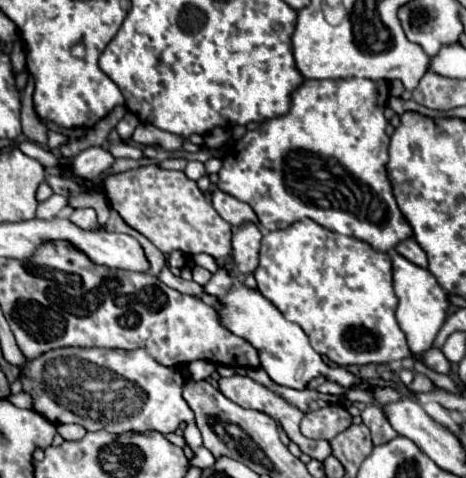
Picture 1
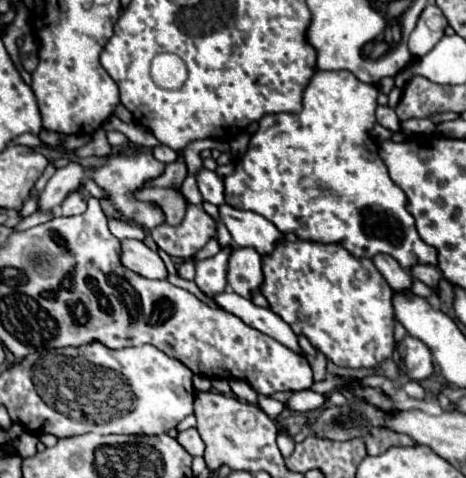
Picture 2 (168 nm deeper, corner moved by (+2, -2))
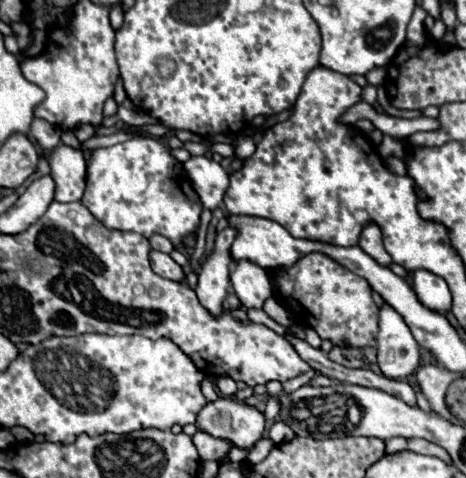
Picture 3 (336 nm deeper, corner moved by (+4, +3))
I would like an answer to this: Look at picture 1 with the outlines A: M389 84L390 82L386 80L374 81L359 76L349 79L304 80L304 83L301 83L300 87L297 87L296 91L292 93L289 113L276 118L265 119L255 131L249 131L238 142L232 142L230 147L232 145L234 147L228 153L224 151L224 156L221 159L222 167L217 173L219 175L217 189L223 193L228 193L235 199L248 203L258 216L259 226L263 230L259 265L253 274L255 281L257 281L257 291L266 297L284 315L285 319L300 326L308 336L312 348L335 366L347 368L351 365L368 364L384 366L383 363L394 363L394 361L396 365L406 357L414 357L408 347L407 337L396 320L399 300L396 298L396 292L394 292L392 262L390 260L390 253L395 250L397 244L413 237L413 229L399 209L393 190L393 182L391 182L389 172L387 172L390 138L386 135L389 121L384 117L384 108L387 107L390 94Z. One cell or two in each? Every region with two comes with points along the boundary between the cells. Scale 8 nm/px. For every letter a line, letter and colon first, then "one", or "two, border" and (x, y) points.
A: two, border (263, 230), (283, 228), (307, 217), (331, 230), (363, 240), (376, 250), (389, 253)

